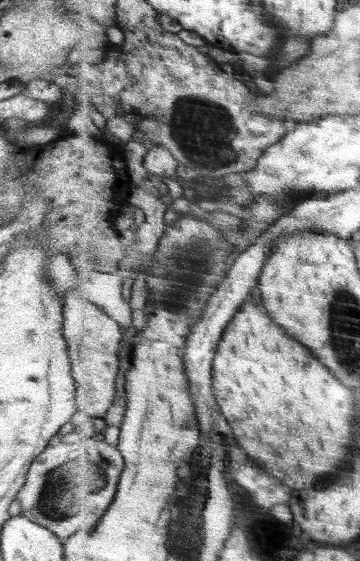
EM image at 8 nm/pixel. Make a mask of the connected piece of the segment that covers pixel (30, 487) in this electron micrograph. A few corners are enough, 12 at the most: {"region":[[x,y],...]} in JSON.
{"region":[[73,425],[30,464],[20,514],[62,543],[116,502],[126,459]]}

